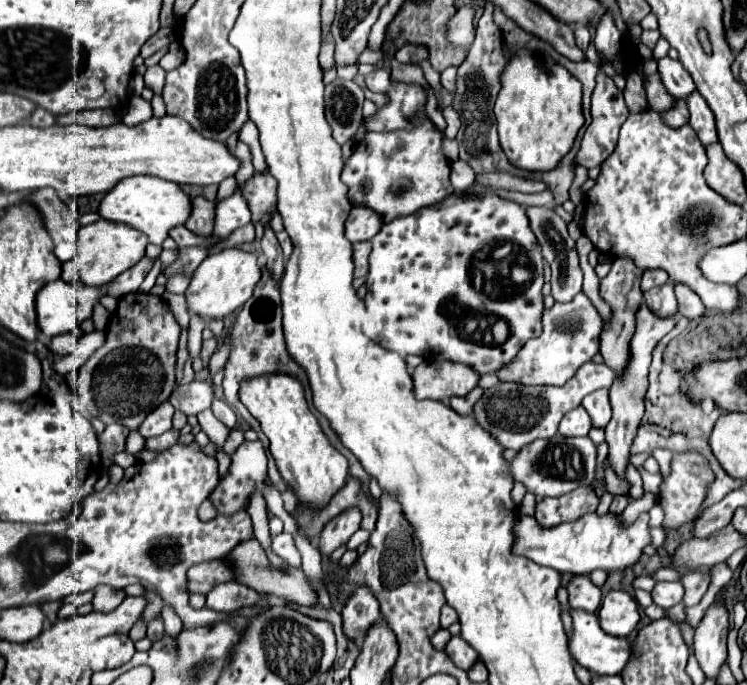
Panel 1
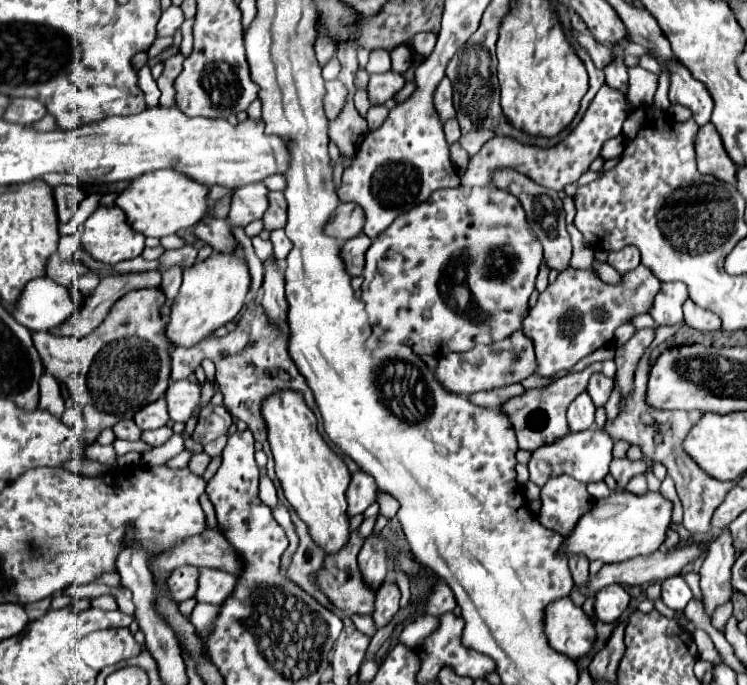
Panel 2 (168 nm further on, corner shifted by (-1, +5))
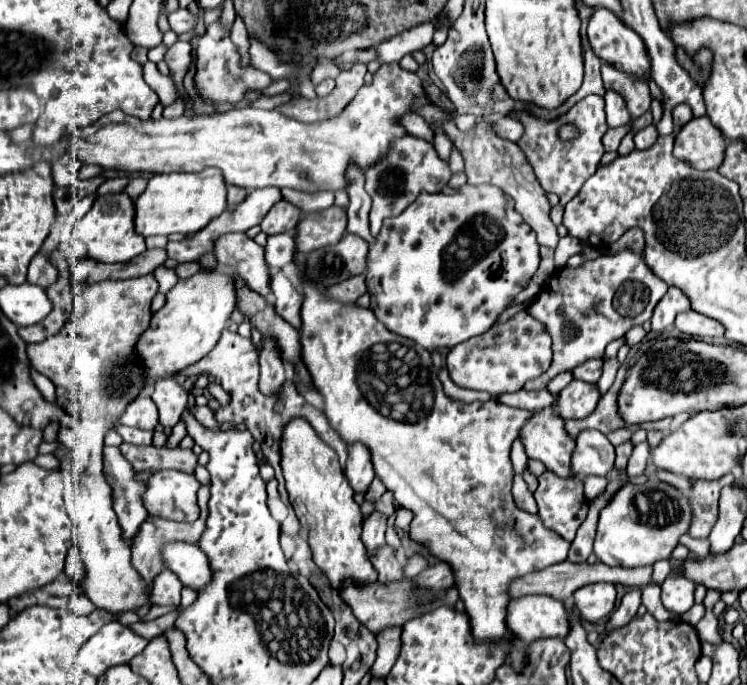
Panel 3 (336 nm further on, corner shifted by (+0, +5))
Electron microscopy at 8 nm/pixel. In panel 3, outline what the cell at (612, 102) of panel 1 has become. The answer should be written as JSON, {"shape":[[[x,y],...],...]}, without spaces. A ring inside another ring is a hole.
{"shape":[[[591,95],[581,99],[575,107],[571,107],[563,117],[555,119],[555,121],[543,121],[543,119],[535,119],[527,113],[517,113],[519,121],[525,127],[523,137],[517,141],[519,149],[523,149],[527,161],[531,163],[535,177],[539,179],[541,187],[547,193],[555,193],[559,195],[561,203],[565,205],[567,201],[571,201],[579,189],[583,187],[583,183],[597,171],[597,165],[605,153],[603,149],[603,135],[607,133],[609,125],[605,119],[605,101],[599,95]],[[567,123],[573,123],[579,131],[579,135],[575,139],[563,141],[559,137],[559,129]]]}

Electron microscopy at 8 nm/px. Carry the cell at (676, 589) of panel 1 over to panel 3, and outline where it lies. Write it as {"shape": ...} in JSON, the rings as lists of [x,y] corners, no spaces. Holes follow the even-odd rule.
{"shape":[[[669,575],[663,585],[661,585],[661,599],[663,605],[675,613],[681,615],[687,609],[693,607],[693,591],[695,591],[695,583],[687,577],[681,575]]]}

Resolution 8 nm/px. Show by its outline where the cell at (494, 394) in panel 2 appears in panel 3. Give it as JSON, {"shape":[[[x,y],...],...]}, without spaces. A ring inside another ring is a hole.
{"shape":[[[519,389],[515,393],[497,395],[495,399],[497,399],[497,403],[505,403],[509,407],[521,407],[521,409],[527,409],[527,411],[539,411],[539,409],[553,403],[553,395],[547,389],[541,389],[541,391]]]}

